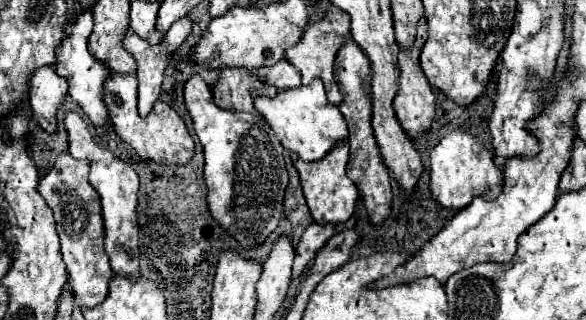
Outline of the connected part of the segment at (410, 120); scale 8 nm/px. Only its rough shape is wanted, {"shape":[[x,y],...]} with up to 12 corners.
{"shape":[[428,27],[400,51],[396,119],[412,139],[430,129],[436,97],[420,67]]}

